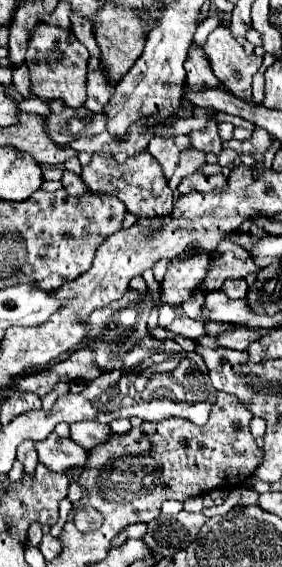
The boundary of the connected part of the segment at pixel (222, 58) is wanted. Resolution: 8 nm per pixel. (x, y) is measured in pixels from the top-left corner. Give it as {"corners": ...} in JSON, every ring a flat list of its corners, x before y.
{"corners":[[216,28,202,46,210,58,212,72,238,98,252,100,252,76,262,66,262,58,248,56,228,28]]}

